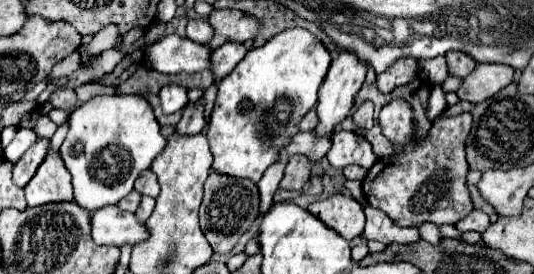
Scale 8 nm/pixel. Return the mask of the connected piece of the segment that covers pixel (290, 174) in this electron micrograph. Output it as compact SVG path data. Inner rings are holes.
M292 155L286 171L284 171L284 179L280 183L282 189L288 191L300 191L304 187L304 183L310 179L310 161L304 155Z

